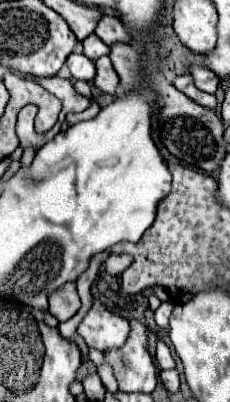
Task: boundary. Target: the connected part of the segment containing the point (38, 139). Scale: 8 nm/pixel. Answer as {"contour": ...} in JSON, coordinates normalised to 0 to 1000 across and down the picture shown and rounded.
{"contour":[[[104,264],[78,284],[78,308],[70,308],[70,338],[87,348],[96,373],[113,368],[174,368],[200,358],[200,333],[157,333],[148,328],[148,289],[157,289],[157,264]]]}

